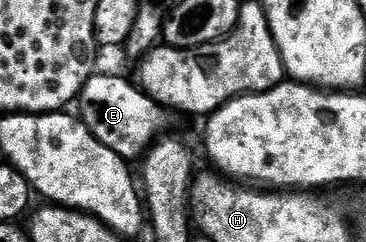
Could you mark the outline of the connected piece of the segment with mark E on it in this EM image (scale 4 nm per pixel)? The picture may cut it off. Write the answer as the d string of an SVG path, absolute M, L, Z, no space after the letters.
M94 73L81 86L79 118L100 143L107 145L107 149L111 149L120 159L140 160L162 134L160 131L166 112L136 82L128 83L121 75L101 74Z

